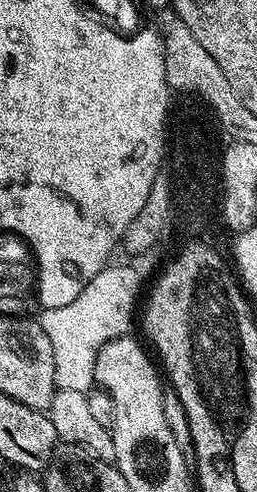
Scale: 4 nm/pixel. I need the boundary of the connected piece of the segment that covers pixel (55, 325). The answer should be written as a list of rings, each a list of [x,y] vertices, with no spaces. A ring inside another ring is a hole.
[[[114,264],[94,274],[94,278],[86,282],[82,294],[78,294],[74,302],[57,308],[44,308],[41,316],[38,316],[38,323],[42,326],[42,330],[46,330],[46,338],[50,338],[50,346],[54,350],[54,378],[59,390],[78,390],[87,393],[93,387],[96,378],[96,359],[102,345],[117,340],[120,336],[129,335],[133,331],[132,315],[135,312],[137,315],[138,312],[136,295],[140,292],[140,276],[128,264]]]

